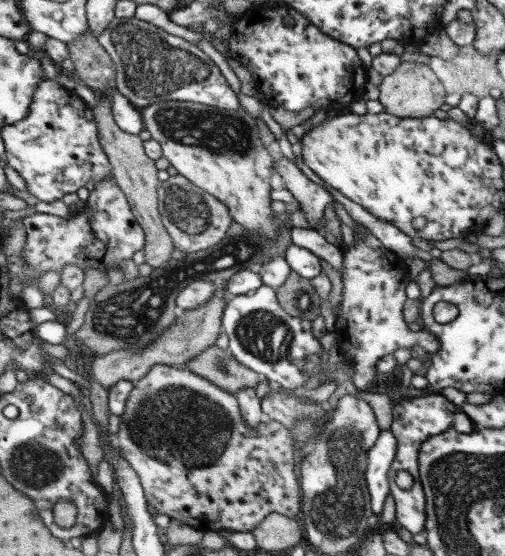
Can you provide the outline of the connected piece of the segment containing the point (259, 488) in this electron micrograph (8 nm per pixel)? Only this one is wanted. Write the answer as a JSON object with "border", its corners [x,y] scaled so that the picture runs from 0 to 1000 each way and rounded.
{"border":[[[301,656],[293,669],[287,669],[287,674],[265,689],[261,701],[253,707],[246,739],[242,748],[234,752],[232,804],[238,808],[246,827],[259,835],[273,854],[283,890],[299,921],[329,924],[337,933],[349,933],[400,959],[414,953],[432,959],[438,953],[497,957],[529,924],[550,923],[574,932],[594,917],[588,822],[574,775],[547,757],[523,755],[505,768],[489,764],[475,752],[465,712],[442,703],[440,698],[432,698],[432,692],[420,691],[414,683],[376,669],[368,662],[339,656]]]}

